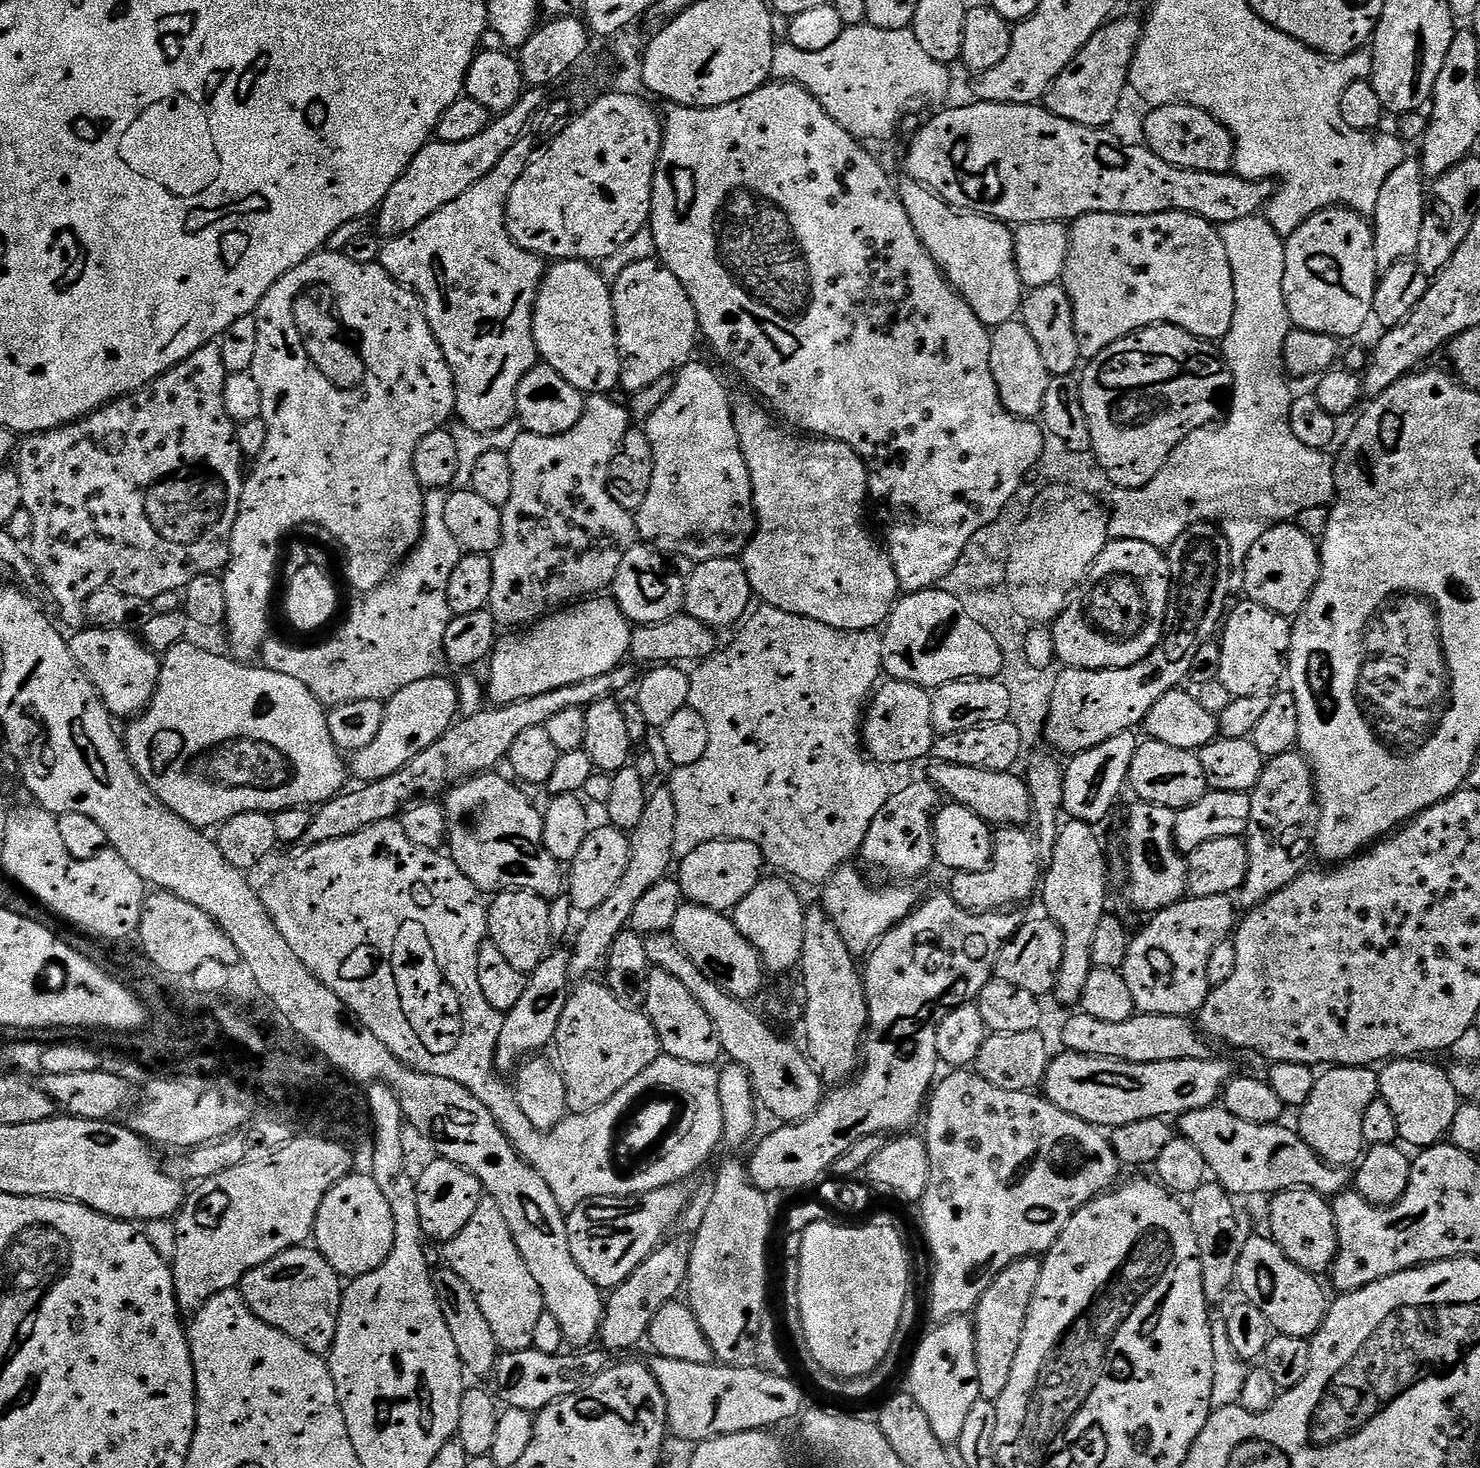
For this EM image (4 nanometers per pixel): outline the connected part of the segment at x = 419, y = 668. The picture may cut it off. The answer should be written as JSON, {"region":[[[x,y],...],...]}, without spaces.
{"region":[[[432,490],[424,497],[424,533],[407,560],[396,569],[392,579],[367,593],[352,608],[348,621],[336,632],[333,640],[325,644],[313,643],[310,654],[304,654],[304,668],[308,666],[308,674],[302,674],[302,686],[314,694],[314,698],[329,709],[340,704],[362,702],[363,700],[379,700],[387,702],[391,696],[398,694],[406,686],[414,682],[422,682],[431,676],[441,675],[445,667],[444,639],[446,630],[453,615],[448,605],[448,583],[450,574],[458,566],[462,549],[454,542],[454,534],[446,527],[446,502],[448,496],[443,491]]]}

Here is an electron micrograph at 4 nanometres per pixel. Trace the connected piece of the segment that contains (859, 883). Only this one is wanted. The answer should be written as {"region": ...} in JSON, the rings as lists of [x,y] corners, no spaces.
{"region":[[[853,866],[839,868],[823,885],[824,901],[822,907],[838,926],[838,934],[842,934],[842,942],[857,958],[867,957],[886,933],[904,921],[918,903],[918,897],[908,886],[892,886],[896,888],[871,888],[864,881],[864,876]]]}

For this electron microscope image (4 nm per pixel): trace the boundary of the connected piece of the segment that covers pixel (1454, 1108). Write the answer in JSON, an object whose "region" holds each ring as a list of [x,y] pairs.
{"region":[[[1431,1059],[1394,1060],[1385,1063],[1379,1073],[1379,1099],[1394,1110],[1400,1140],[1409,1149],[1423,1150],[1441,1143],[1449,1135],[1455,1114],[1462,1105],[1462,1097],[1454,1090],[1454,1082],[1450,1082],[1447,1071],[1428,1060]]]}

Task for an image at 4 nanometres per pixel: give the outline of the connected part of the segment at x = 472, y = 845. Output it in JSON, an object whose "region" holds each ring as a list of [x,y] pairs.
{"region":[[[500,774],[473,776],[472,779],[457,784],[443,797],[446,848],[452,861],[466,878],[470,878],[472,885],[484,894],[519,890],[545,898],[561,895],[566,888],[566,876],[561,861],[554,859],[544,845],[544,818],[541,809],[536,809],[511,779],[503,780],[496,775]]]}

